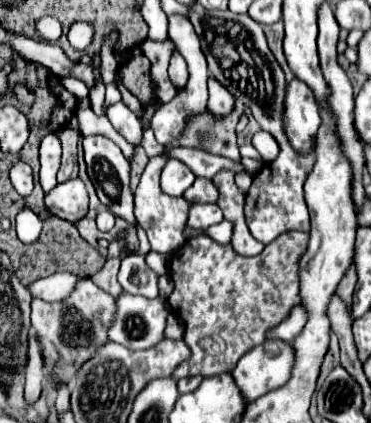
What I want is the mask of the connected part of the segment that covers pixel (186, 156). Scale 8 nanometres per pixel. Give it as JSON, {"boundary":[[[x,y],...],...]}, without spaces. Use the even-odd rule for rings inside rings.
{"boundary":[[[175,147],[173,151],[165,151],[167,157],[177,157],[179,161],[183,161],[195,175],[199,177],[215,177],[215,173],[227,169],[231,173],[247,173],[245,165],[241,161],[233,161],[229,157],[221,157],[221,155],[213,155],[213,153],[205,153],[205,151],[197,151],[197,149],[187,149],[187,147]]]}

